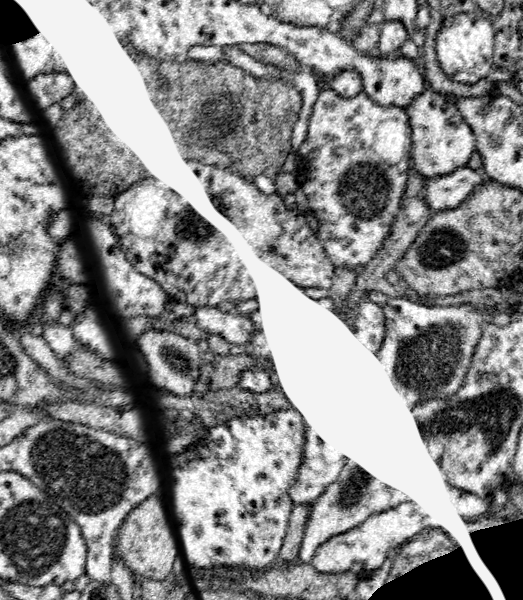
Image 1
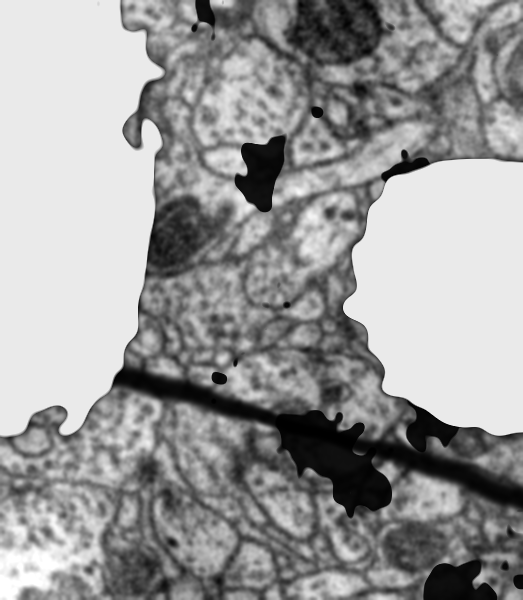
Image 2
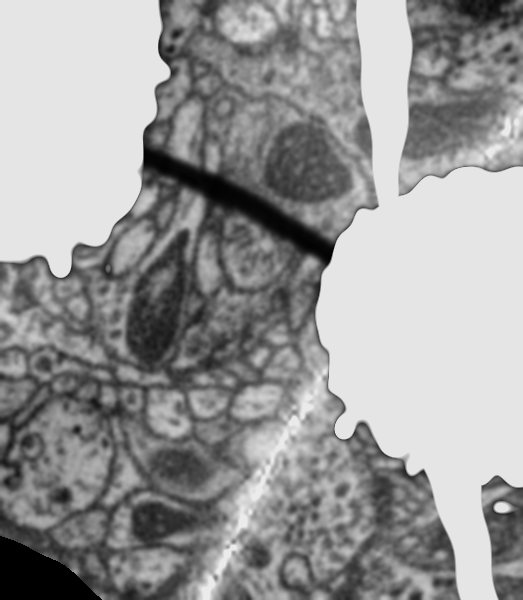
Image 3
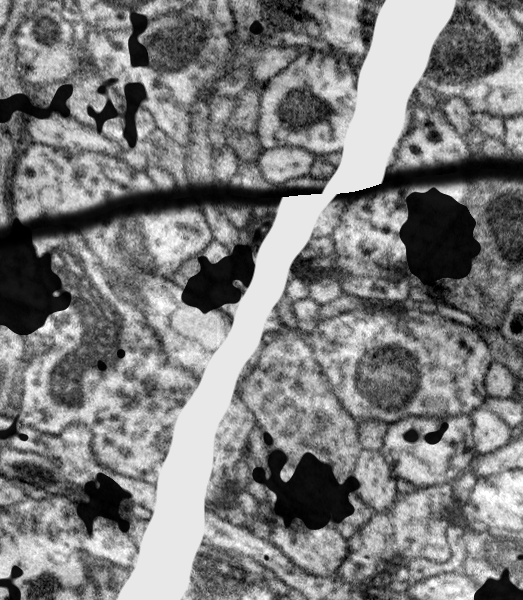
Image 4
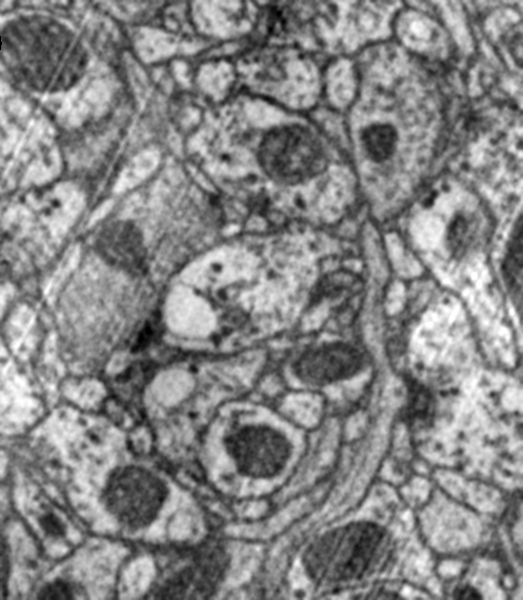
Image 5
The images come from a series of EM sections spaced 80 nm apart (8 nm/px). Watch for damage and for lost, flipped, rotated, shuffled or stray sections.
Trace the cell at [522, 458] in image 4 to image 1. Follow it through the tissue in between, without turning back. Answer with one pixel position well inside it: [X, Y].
[396, 2]

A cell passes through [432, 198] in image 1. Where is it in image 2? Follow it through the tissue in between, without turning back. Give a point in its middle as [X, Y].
[285, 504]

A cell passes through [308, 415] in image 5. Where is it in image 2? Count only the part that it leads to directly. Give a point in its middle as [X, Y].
[233, 162]

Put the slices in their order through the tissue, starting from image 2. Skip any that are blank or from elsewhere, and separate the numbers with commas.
2, 3, 4, 5, 1

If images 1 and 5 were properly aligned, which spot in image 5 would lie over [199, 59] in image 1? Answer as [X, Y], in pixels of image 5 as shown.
[86, 242]

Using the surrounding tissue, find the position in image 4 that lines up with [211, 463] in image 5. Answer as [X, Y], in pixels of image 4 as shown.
[340, 84]

